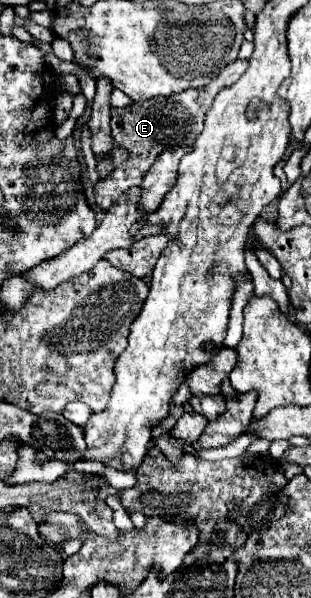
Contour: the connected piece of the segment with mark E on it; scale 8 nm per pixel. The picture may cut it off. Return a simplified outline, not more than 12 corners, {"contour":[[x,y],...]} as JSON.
{"contour":[[236,60],[204,88],[112,108],[112,136],[132,160],[94,186],[104,212],[164,148],[188,148]]}

